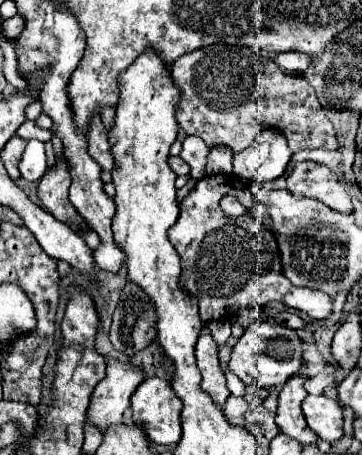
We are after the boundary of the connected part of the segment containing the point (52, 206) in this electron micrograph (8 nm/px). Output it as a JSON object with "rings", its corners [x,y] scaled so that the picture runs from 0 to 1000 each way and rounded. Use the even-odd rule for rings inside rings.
{"rings":[[[169,341],[169,349],[152,354],[152,363],[135,367],[130,380],[113,389],[102,429],[119,446],[119,455],[130,455],[130,464],[157,486],[213,490],[224,508],[251,508],[251,499],[240,499],[240,486],[229,486],[229,477],[218,477],[218,468],[207,468],[207,455],[196,455],[196,442],[185,433],[191,407],[196,407],[191,363],[180,354],[180,341]]]}

